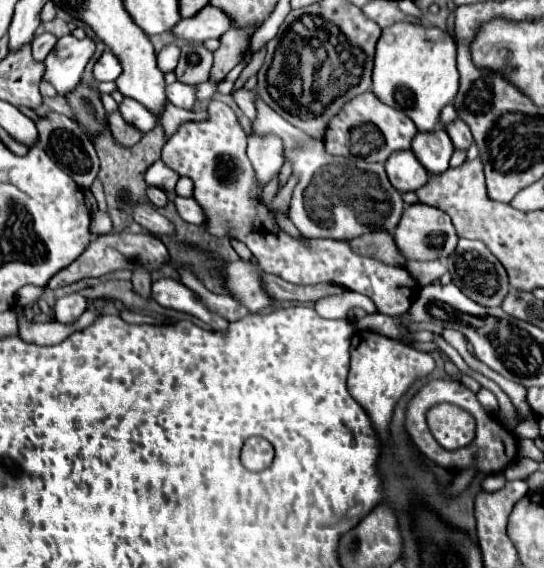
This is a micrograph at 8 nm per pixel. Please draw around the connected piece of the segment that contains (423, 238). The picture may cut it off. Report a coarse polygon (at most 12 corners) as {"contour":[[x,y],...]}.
{"contour":[[407,205],[395,243],[407,261],[447,261],[457,233],[447,213]]}

